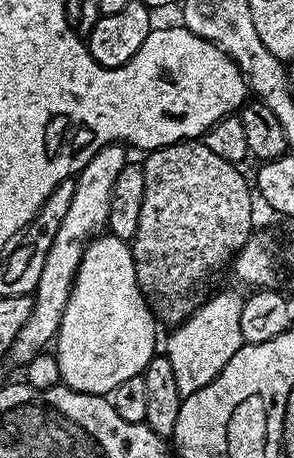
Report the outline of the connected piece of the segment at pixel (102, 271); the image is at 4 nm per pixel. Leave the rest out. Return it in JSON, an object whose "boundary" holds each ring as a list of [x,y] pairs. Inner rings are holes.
{"boundary":[[[111,234],[97,236],[88,243],[88,249],[82,254],[70,302],[66,304],[66,314],[62,314],[62,326],[54,341],[54,355],[63,387],[73,392],[107,397],[118,382],[141,375],[144,367],[157,355],[156,327],[158,321],[136,277],[129,241]]]}

